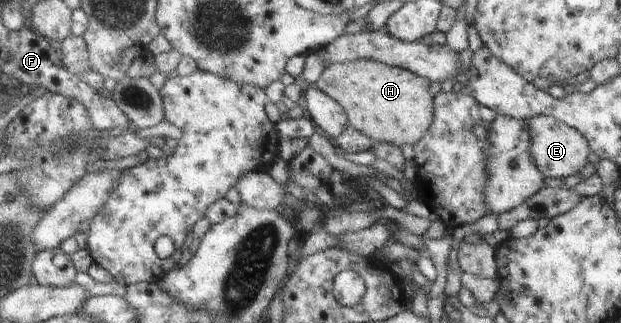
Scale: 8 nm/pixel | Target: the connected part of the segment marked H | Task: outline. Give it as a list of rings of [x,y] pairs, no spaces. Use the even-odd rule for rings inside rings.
[[[360,59],[324,69],[315,86],[344,107],[352,128],[370,139],[400,147],[422,141],[434,121],[434,97],[430,81],[407,69]]]

